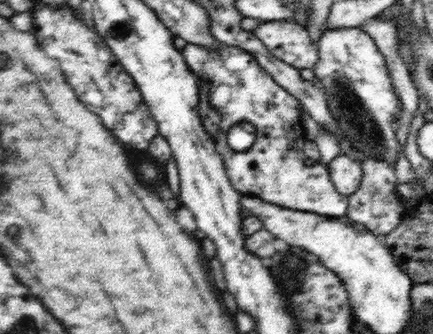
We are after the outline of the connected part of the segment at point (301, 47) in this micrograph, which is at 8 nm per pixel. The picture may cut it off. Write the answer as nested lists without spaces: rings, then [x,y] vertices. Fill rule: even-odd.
[[[293,20],[262,21],[252,30],[275,58],[293,68],[313,68],[319,58],[318,45],[311,41],[306,27]]]

